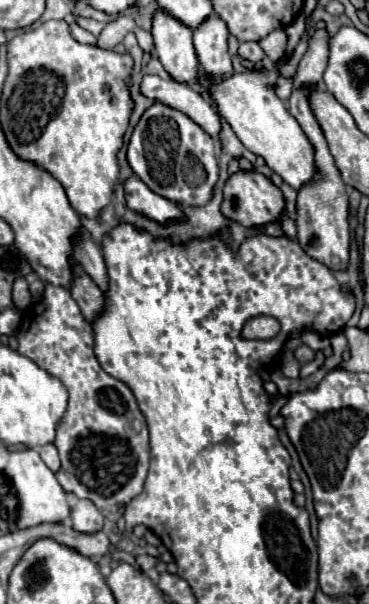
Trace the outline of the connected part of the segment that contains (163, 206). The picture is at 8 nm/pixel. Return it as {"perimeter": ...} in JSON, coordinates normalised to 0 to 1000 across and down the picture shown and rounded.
{"perimeter":[[[358,291],[341,298],[336,305],[341,315],[341,334],[347,344],[385,351],[390,358],[423,364],[423,368],[450,368],[461,361],[493,361],[493,348],[455,328],[428,325],[423,318],[412,318],[379,295]]]}

